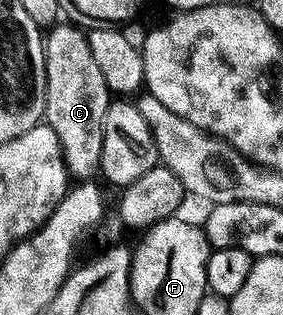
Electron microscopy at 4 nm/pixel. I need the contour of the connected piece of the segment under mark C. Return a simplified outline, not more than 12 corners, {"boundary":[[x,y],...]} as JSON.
{"boundary":[[86,30],[44,34],[45,116],[77,179],[98,176],[111,94]]}

